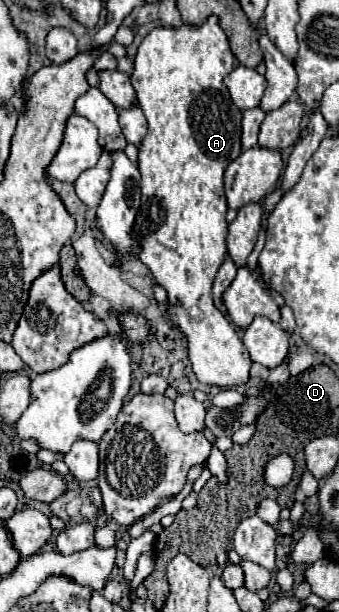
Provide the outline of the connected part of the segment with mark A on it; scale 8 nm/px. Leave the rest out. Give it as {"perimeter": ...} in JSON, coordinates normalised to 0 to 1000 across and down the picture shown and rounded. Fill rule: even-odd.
{"perimeter":[[[617,28],[593,44],[540,41],[528,47],[451,47],[416,67],[386,139],[440,198],[440,214],[410,237],[416,338],[392,364],[392,391],[416,397],[404,420],[445,443],[451,462],[493,475],[493,518],[552,551],[552,580],[569,609],[593,626],[640,632],[717,629],[735,619],[735,574],[699,551],[664,515],[628,498],[628,456],[670,417],[670,325],[658,315],[658,283],[711,250],[711,181],[687,172],[658,126],[693,113],[693,90],[640,28]]]}

